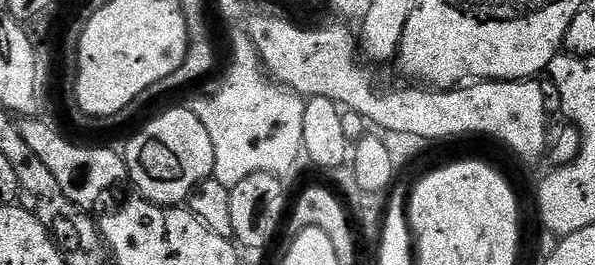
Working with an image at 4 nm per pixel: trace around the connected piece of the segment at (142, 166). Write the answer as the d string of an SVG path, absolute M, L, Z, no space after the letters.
M185 106L182 107L174 107L156 116L151 123L143 122L133 132L135 135L124 150L126 174L129 182L134 182L138 190L135 192L148 202L158 203L162 207L185 204L196 185L214 174L212 137L208 137L208 129L200 125L200 117L196 117L196 113Z

